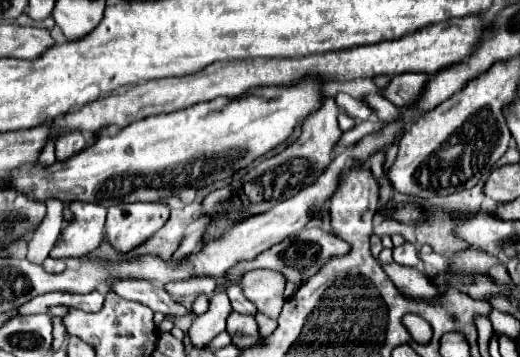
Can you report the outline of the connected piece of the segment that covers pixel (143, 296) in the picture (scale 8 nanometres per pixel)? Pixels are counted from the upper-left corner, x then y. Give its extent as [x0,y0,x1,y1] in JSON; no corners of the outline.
[112,280,194,316]

